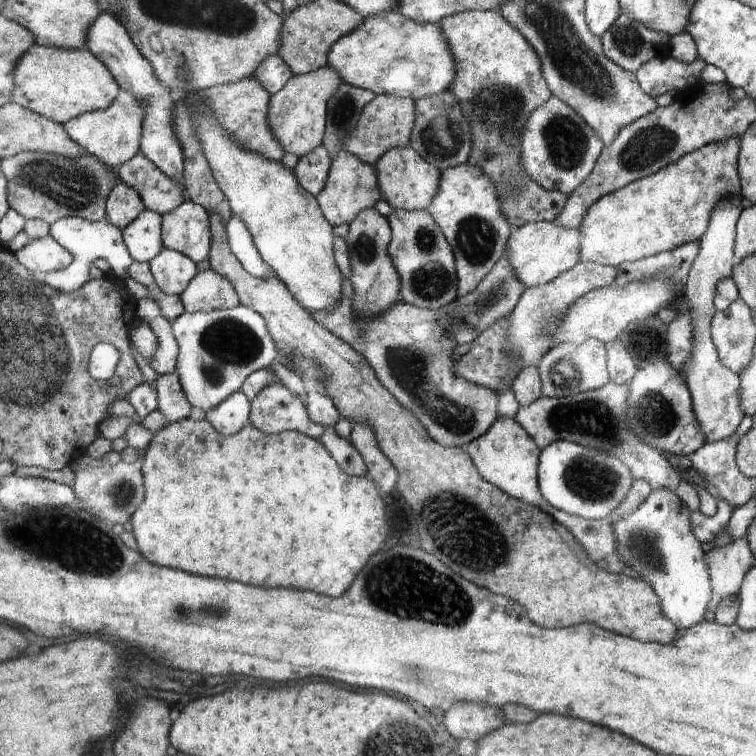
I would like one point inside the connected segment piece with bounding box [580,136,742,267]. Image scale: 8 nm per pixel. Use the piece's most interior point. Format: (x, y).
(661, 212)

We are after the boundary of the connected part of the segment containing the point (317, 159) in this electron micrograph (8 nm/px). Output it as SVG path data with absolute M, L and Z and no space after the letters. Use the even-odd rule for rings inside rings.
M322 144L312 154L299 158L298 164L293 168L301 187L312 196L320 194L326 184L330 170L331 156Z

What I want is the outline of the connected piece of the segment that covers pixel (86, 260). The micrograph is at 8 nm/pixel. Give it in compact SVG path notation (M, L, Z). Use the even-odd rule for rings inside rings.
M82 217L63 218L52 225L51 234L75 256L75 260L69 269L60 272L49 272L42 276L44 282L50 284L52 288L58 288L62 292L72 292L84 286L90 280L92 262L100 258L108 260L111 268L117 274L117 278L121 277L127 283L133 284L130 268L134 266L135 260L126 244L125 231L118 228L114 222L110 222L109 218L104 222L94 222Z

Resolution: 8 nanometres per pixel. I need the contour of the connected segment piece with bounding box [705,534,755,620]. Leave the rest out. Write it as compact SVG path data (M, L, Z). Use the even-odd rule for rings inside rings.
M746 535L734 538L722 550L710 549L707 565L713 582L713 602L705 620L713 620L716 606L726 598L740 590L743 578L755 556L748 546Z

